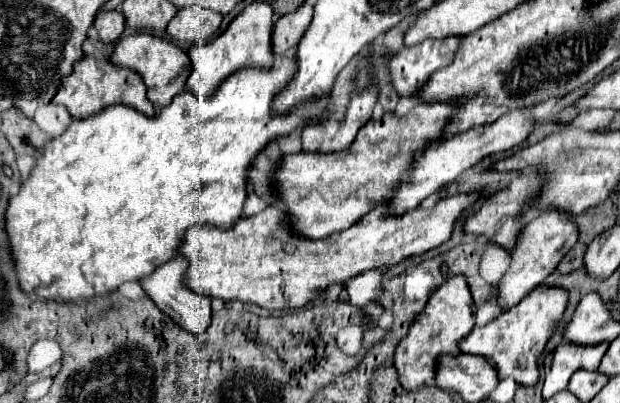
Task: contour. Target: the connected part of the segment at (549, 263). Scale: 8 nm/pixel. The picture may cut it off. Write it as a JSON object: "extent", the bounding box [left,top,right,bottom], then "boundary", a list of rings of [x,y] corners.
{"extent":[497,210,577,310],"boundary":[[[557,210],[541,212],[537,218],[527,222],[521,228],[519,238],[511,250],[509,270],[497,282],[497,306],[501,310],[507,310],[519,304],[535,286],[539,286],[557,268],[561,258],[573,248],[575,242],[577,242],[577,228],[571,222],[571,216],[559,214]]]}

